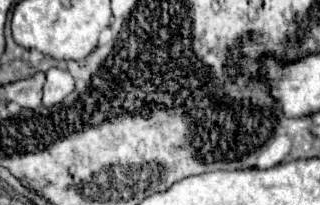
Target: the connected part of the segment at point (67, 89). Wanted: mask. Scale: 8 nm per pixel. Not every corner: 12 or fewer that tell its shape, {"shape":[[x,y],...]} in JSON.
{"shape":[[49,68],[43,104],[53,106],[75,90],[67,70]]}

